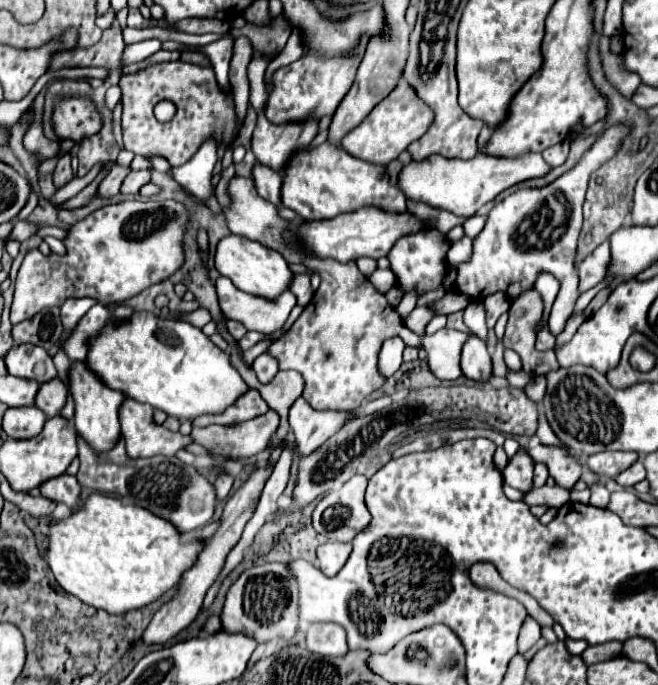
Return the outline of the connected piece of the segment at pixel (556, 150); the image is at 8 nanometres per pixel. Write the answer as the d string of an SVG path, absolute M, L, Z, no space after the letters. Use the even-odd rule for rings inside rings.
M565 139L563 142L556 144L542 152L544 160L552 167L562 165L569 154L570 139Z

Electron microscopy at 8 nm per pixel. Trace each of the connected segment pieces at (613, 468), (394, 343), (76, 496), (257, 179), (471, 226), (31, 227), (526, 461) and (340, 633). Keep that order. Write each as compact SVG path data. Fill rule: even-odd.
M599 452L599 454L593 454L587 458L587 466L597 476L615 478L623 470L627 470L637 458L639 458L637 452Z
M399 336L385 340L381 354L379 354L379 368L381 368L381 372L385 372L385 376L391 376L401 366L403 350L405 350L405 344Z
M61 474L53 480L47 480L41 486L41 494L53 502L63 502L69 508L77 508L81 500L81 484L71 474Z
M255 164L253 182L255 182L255 188L257 188L261 198L269 200L275 206L281 206L281 186L283 186L281 174L277 174L265 166Z
M479 214L471 216L471 218L465 222L465 226L463 226L463 228L465 228L465 234L467 234L471 240L475 240L477 234L481 234L485 222L487 222L487 216L479 216Z
M27 220L17 222L15 228L13 228L13 232L11 232L11 236L7 240L19 240L19 242L23 242L23 240L31 238L33 234L37 234L39 228L41 228L39 224L33 224L33 222L27 222Z
M519 448L517 454L509 460L509 464L503 470L503 478L505 484L509 484L511 488L517 490L531 490L531 478L533 478L533 458L529 456L529 452L525 448Z
M313 624L307 630L307 650L325 658L345 656L349 652L345 630L337 624Z

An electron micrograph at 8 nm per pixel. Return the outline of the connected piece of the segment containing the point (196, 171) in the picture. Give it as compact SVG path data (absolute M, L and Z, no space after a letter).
M213 142L203 144L199 152L189 160L189 164L183 164L179 168L173 168L173 180L179 182L185 190L189 190L199 200L207 202L215 196L215 186L211 182L213 170L217 164L217 146Z

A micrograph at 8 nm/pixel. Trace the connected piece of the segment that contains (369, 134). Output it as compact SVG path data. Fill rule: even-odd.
M401 74L395 90L387 98L383 98L369 112L369 116L341 140L341 148L359 160L385 166L429 130L429 124L433 124L433 116L433 110L417 96L415 88L409 86L405 76Z

